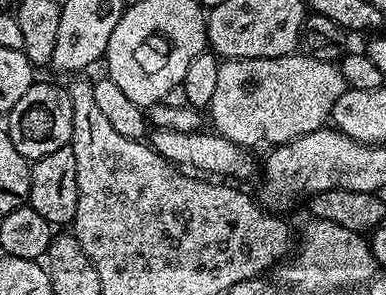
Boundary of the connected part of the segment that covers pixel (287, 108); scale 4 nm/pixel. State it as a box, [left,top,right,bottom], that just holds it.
[210,51,348,150]

